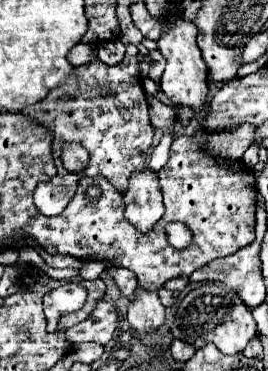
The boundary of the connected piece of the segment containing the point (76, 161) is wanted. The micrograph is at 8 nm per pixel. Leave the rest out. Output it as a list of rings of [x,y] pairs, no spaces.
[[[65,145],[61,161],[69,173],[81,173],[89,163],[89,153],[83,149],[83,145]]]

